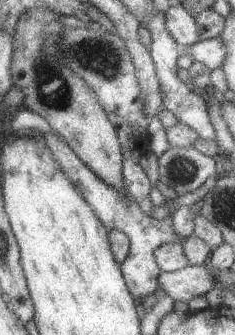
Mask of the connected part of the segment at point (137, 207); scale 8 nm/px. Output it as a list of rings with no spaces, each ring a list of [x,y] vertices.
[[[53,130],[46,137],[55,153],[55,158],[60,162],[60,165],[63,165],[68,177],[71,177],[72,181],[79,187],[83,196],[95,209],[99,218],[107,225],[109,231],[113,229],[125,231],[125,234],[131,239],[131,252],[128,259],[122,264],[122,268],[132,295],[136,300],[138,298],[144,299],[152,293],[156,295],[162,289],[159,275],[163,272],[156,257],[156,250],[164,244],[184,242],[176,233],[173,213],[166,219],[155,219],[148,216],[134,196],[125,194],[114,186],[108,185],[99,175],[96,175],[94,170],[78,157],[78,154],[68,145],[68,142],[56,131]]]

